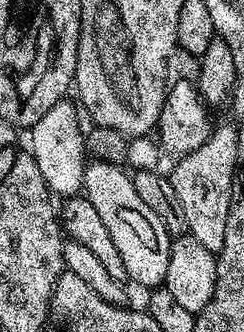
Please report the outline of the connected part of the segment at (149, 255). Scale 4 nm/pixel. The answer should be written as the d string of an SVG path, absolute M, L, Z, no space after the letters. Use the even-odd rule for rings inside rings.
M91 161L84 166L82 187L82 194L89 205L97 209L97 214L109 232L109 238L113 245L117 245L117 253L121 253L127 279L146 289L164 286L173 236L165 229L161 217L157 217L157 213L153 213L153 209L141 201L137 189L133 189L131 175L122 166Z

